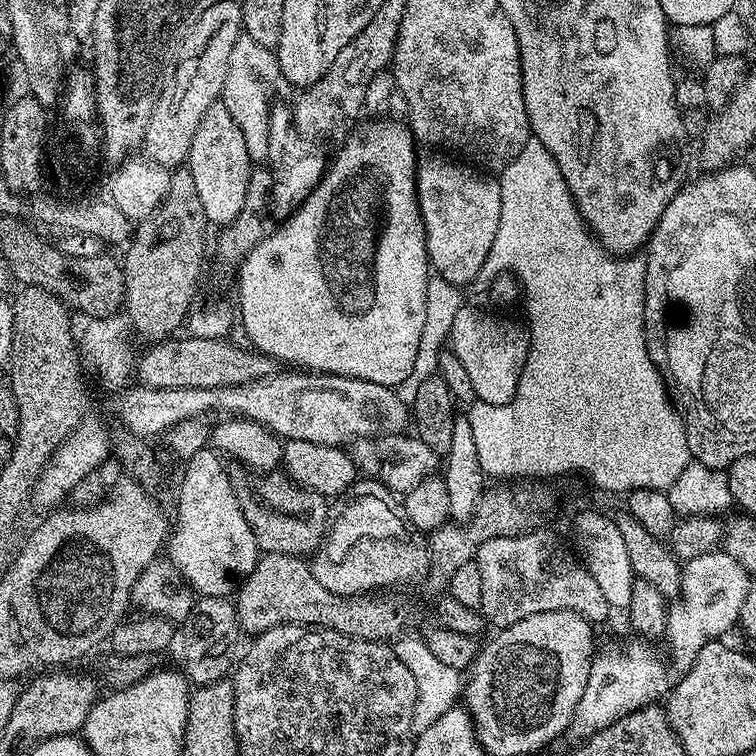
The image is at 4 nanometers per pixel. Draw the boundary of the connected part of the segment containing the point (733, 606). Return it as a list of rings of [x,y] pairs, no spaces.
[[[713,550],[683,561],[678,598],[671,601],[666,629],[668,656],[676,674],[683,674],[692,667],[698,650],[702,650],[706,642],[727,637],[727,632],[737,627],[747,597],[748,571],[728,552]]]

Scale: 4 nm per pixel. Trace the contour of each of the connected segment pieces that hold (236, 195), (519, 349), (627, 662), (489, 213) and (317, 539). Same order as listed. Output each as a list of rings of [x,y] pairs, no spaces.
[[[223,102],[212,104],[210,110],[202,114],[194,142],[190,142],[186,166],[190,174],[194,174],[198,199],[202,201],[202,210],[209,225],[223,226],[234,222],[234,218],[238,218],[245,207],[246,190],[254,171],[254,161],[246,150],[246,141],[242,138],[242,130],[238,130],[238,122],[230,118],[230,110],[226,110]]]
[[[465,306],[454,317],[450,350],[466,369],[479,403],[505,404],[518,390],[526,354],[530,350],[528,330],[523,323],[515,324],[504,316],[491,316],[488,312]]]
[[[632,639],[625,644],[601,647],[593,655],[590,674],[586,678],[586,690],[582,690],[582,698],[572,716],[571,735],[580,736],[576,738],[593,736],[628,712],[657,703],[672,691],[674,675],[668,669],[667,662],[648,645],[651,643],[647,639]]]
[[[421,155],[416,165],[416,201],[420,204],[420,217],[424,223],[424,237],[426,238],[428,262],[434,269],[435,275],[446,278],[446,282],[467,286],[472,279],[475,281],[477,277],[479,277],[480,271],[482,270],[482,262],[486,262],[486,254],[490,254],[490,246],[494,246],[494,234],[498,234],[498,222],[502,218],[502,190],[500,189],[500,182],[495,175],[489,174],[484,170],[477,170],[475,167],[469,166],[459,159],[451,158],[452,160],[447,160],[447,158],[444,157],[447,155],[432,155],[436,156]]]
[[[284,474],[262,485],[260,492],[268,504],[260,500],[252,500],[248,504],[247,501],[243,510],[246,522],[250,522],[250,530],[254,530],[254,538],[261,553],[277,552],[301,558],[315,553],[326,536],[324,523],[328,520],[328,512],[324,509],[325,497],[315,490],[301,488]]]

